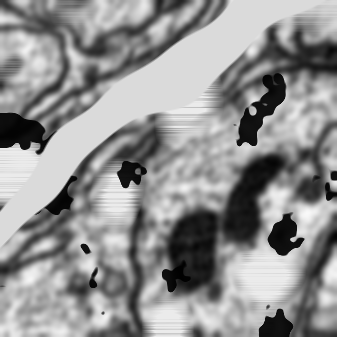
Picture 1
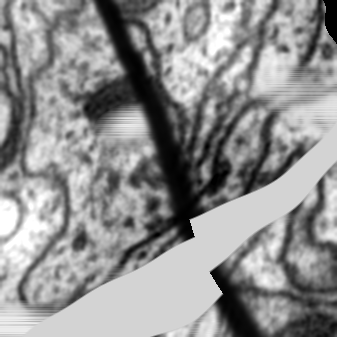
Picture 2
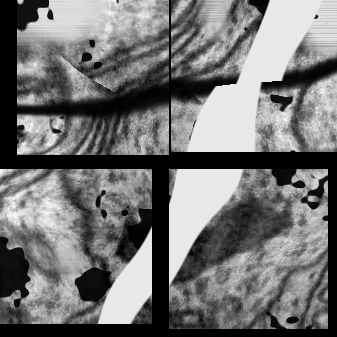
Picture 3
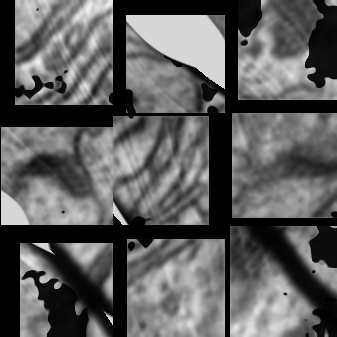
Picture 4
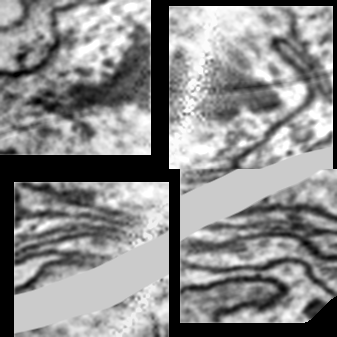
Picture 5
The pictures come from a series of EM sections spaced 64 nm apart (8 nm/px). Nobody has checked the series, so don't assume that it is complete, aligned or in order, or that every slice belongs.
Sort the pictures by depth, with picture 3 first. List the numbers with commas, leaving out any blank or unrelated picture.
3, 2, 5, 1, 4

